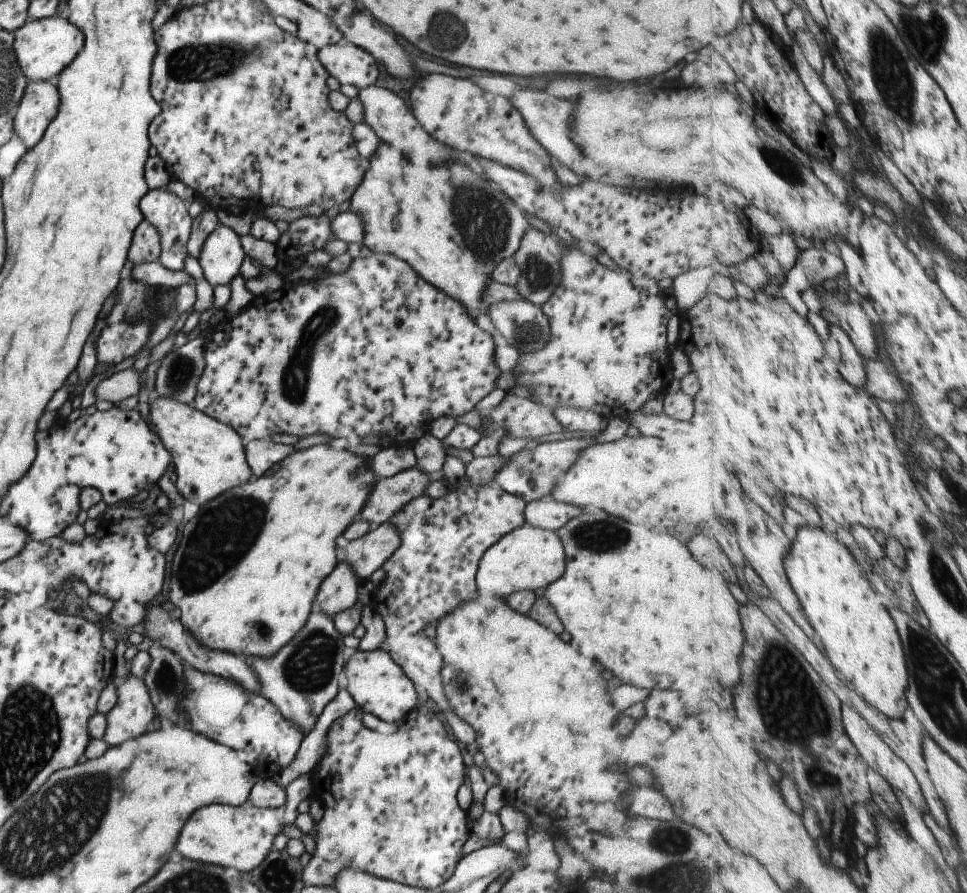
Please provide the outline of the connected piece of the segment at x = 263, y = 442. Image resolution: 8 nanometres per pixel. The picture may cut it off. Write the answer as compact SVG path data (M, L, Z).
M258 439L245 445L246 460L256 478L266 474L274 464L282 462L293 450L292 445L277 443L271 439Z

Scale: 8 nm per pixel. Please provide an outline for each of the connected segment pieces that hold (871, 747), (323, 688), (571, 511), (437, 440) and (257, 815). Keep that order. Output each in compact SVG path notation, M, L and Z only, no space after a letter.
M843 704L843 712L846 730L848 730L850 738L852 738L854 744L858 746L858 750L862 752L862 756L866 758L868 764L870 764L876 772L880 772L895 789L898 788L898 790L902 790L902 792L920 808L920 812L928 813L930 810L928 800L926 800L926 796L924 796L924 792L922 792L922 784L920 784L917 774L912 772L912 768L882 740L880 734L866 722L866 718L864 718L856 708L852 708L850 704Z
M310 612L306 626L300 630L300 634L294 638L294 642L288 646L284 644L278 654L266 658L266 660L254 660L254 670L260 680L260 692L266 696L282 714L284 720L292 722L300 732L308 735L316 726L316 721L327 704L332 702L342 688L344 666L347 662L349 650L344 646L343 637L334 626L332 616L326 616L326 612Z
M547 496L526 504L524 520L532 526L557 532L568 520L578 518L584 511L574 504L558 502L554 497Z
M426 434L414 446L417 465L415 466L424 474L437 475L441 472L446 453L442 446L441 436Z
M294 780L289 786L289 796L286 802L278 808L270 809L254 806L246 802L240 806L211 804L199 808L186 820L176 852L182 858L214 864L222 868L236 868L240 872L250 872L258 868L268 852L273 848L274 838L283 833L283 826L294 824L298 816L298 804L300 798L312 795L314 788L308 784L299 784L300 780Z

